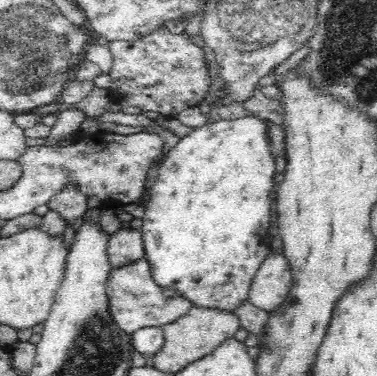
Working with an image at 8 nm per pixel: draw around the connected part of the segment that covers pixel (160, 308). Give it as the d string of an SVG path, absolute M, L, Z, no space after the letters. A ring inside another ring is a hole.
M139 259L137 262L111 269L110 280L106 287L107 305L113 321L128 335L147 326L163 327L175 322L193 308L193 303L177 289L160 286L151 274L150 262Z

